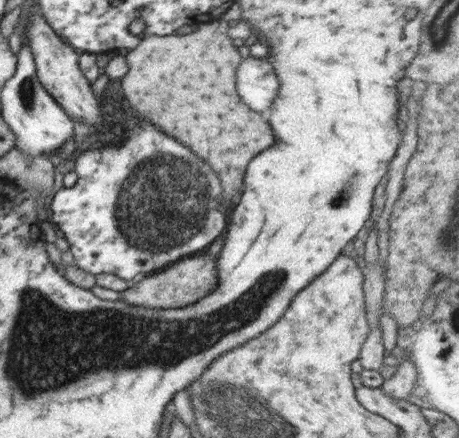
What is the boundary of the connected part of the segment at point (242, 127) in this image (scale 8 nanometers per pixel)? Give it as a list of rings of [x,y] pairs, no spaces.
[[[218,20],[199,23],[198,30],[184,36],[146,36],[138,48],[134,48],[126,60],[130,64],[128,74],[122,78],[122,90],[132,104],[132,108],[152,124],[156,124],[168,136],[180,140],[200,158],[204,158],[218,174],[224,186],[224,198],[232,198],[244,186],[244,174],[248,162],[274,144],[274,134],[264,118],[250,110],[236,92],[236,68],[240,66],[242,58],[234,45],[212,44],[218,40],[229,40],[226,31],[220,27]]]

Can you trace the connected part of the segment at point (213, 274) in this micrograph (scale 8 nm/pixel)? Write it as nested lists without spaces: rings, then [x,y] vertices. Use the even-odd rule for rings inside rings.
[[[198,256],[196,258],[180,259],[170,268],[147,275],[134,287],[128,287],[121,292],[121,299],[128,305],[148,308],[178,309],[198,302],[200,298],[214,292],[217,282],[217,256]]]

